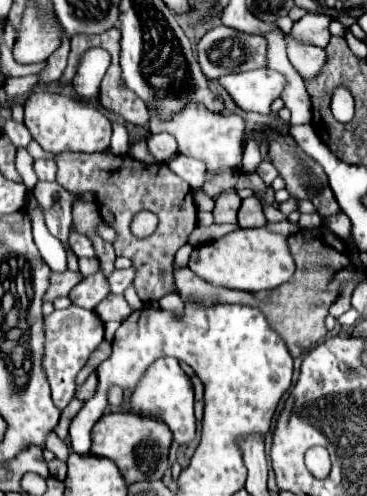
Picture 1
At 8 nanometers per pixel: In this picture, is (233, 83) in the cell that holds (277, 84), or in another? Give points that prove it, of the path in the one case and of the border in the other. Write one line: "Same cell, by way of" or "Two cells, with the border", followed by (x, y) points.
Same cell, by way of (255, 78)

